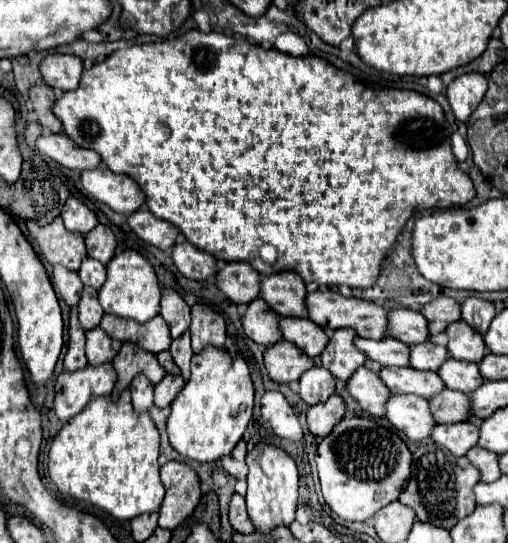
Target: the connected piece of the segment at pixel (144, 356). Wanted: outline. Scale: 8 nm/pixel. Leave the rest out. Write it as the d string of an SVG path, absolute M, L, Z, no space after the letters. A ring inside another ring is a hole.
M125 342L121 346L117 356L113 358L113 366L117 370L117 382L113 388L115 400L117 400L119 392L131 384L135 374L143 372L153 384L157 384L165 376L165 368L157 362L157 356L143 348L137 348L137 344L133 344L133 342Z

